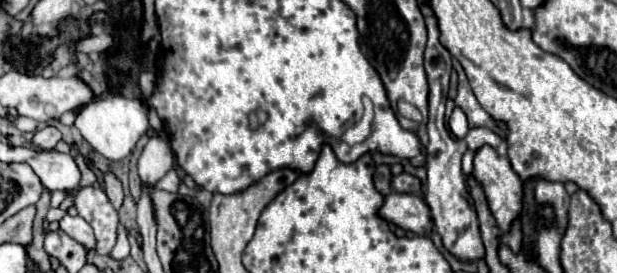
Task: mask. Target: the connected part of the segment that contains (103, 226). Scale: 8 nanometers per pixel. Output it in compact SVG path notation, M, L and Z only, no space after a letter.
M83 187L75 193L75 207L79 215L93 227L97 237L97 253L107 255L115 245L115 229L119 223L117 211L99 187Z

